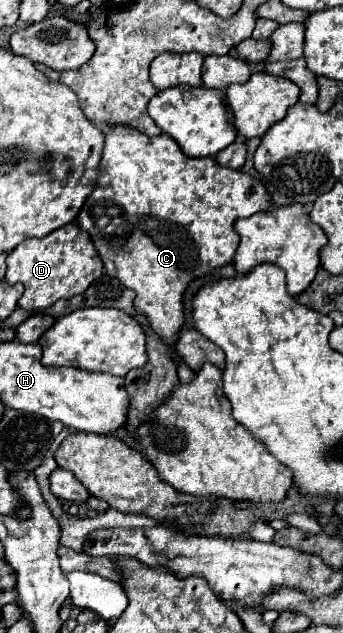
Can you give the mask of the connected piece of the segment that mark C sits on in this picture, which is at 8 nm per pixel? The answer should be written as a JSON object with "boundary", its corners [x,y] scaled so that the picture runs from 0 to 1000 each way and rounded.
{"boundary":[[[321,196],[315,199],[315,209],[303,215],[303,240],[297,240],[297,253],[292,253],[292,265],[286,265],[286,284],[280,284],[280,294],[268,300],[268,306],[251,313],[222,351],[227,357],[257,367],[274,379],[274,389],[303,414],[303,427],[315,436],[327,439],[344,439],[367,455],[391,458],[397,461],[397,471],[391,471],[391,483],[426,496],[437,515],[472,531],[472,537],[496,547],[501,559],[507,559],[507,569],[519,569],[519,559],[507,556],[507,540],[513,540],[513,531],[531,518],[531,509],[536,509],[536,499],[531,499],[531,464],[536,464],[536,455],[548,452],[554,442],[636,423],[636,420],[653,420],[665,414],[676,414],[682,408],[682,398],[688,398],[688,389],[694,389],[694,370],[682,367],[682,348],[688,344],[706,344],[706,341],[729,341],[741,335],[758,335],[758,332],[787,332],[787,313],[781,313],[781,303],[776,297],[764,294],[758,284],[735,281],[729,275],[717,272],[700,272],[700,269],[676,269],[676,265],[659,265],[659,262],[641,262],[624,250],[601,246],[601,250],[548,250],[542,243],[531,243],[525,231],[513,227],[507,218],[496,218],[490,212],[466,212],[466,215],[426,215],[420,209],[385,202],[385,199],[356,199],[356,196]]]}

